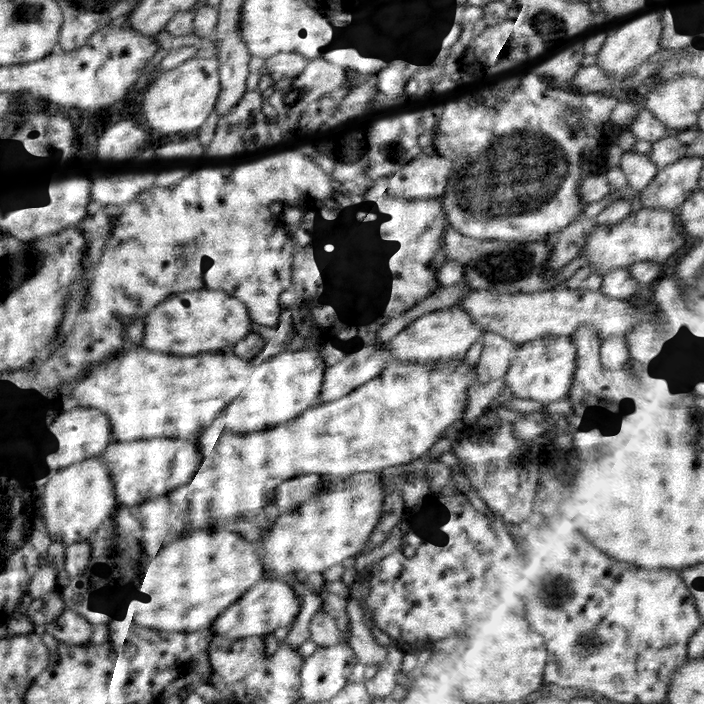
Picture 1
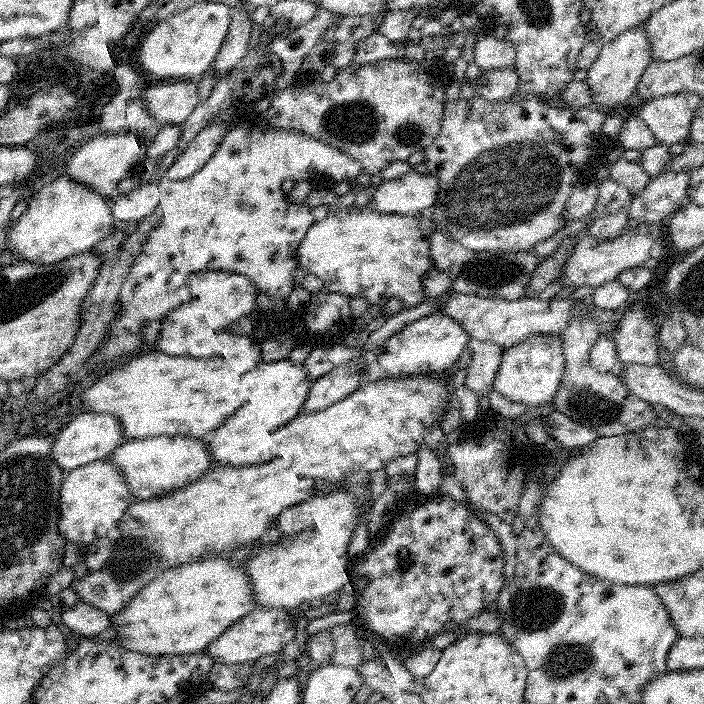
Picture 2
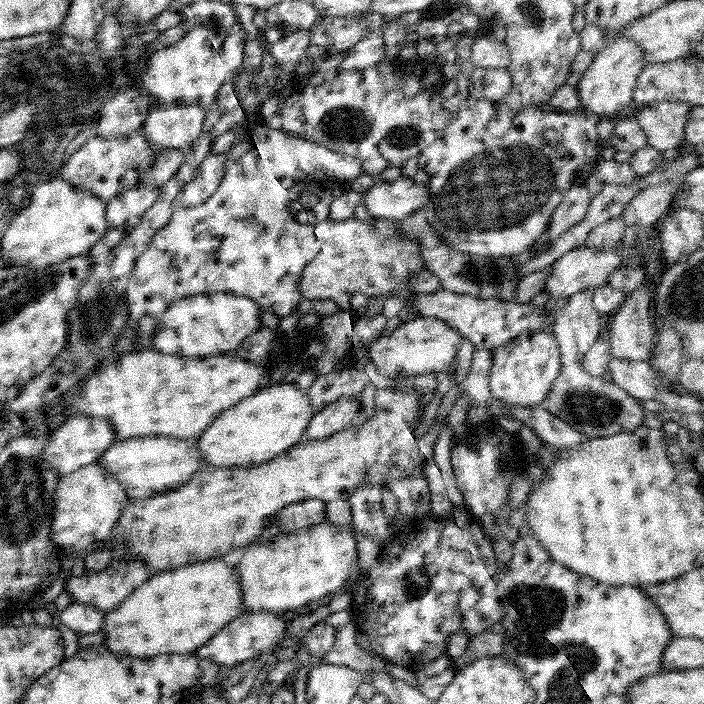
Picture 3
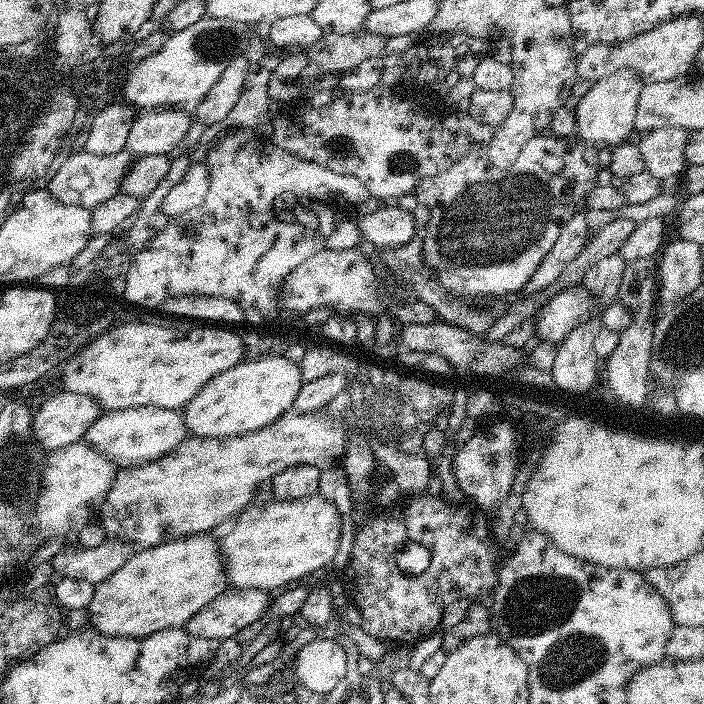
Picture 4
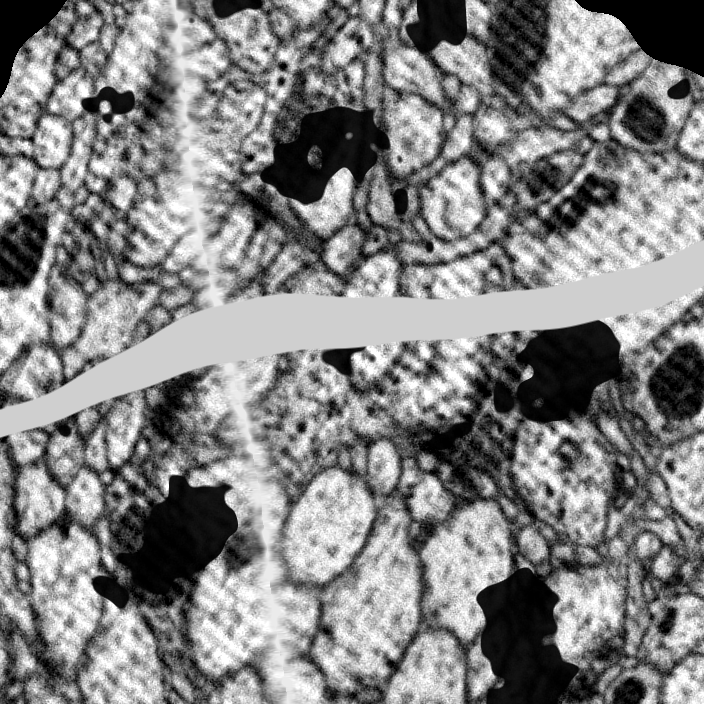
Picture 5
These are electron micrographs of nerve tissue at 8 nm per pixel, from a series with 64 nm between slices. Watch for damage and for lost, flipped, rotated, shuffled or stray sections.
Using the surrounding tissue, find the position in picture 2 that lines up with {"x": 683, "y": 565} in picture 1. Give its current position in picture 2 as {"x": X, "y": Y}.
{"x": 665, "y": 582}

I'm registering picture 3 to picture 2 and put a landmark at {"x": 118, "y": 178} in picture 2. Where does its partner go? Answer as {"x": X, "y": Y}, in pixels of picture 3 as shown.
{"x": 119, "y": 176}

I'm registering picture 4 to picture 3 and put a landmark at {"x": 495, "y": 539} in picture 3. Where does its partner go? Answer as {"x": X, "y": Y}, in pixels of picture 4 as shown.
{"x": 504, "y": 532}

